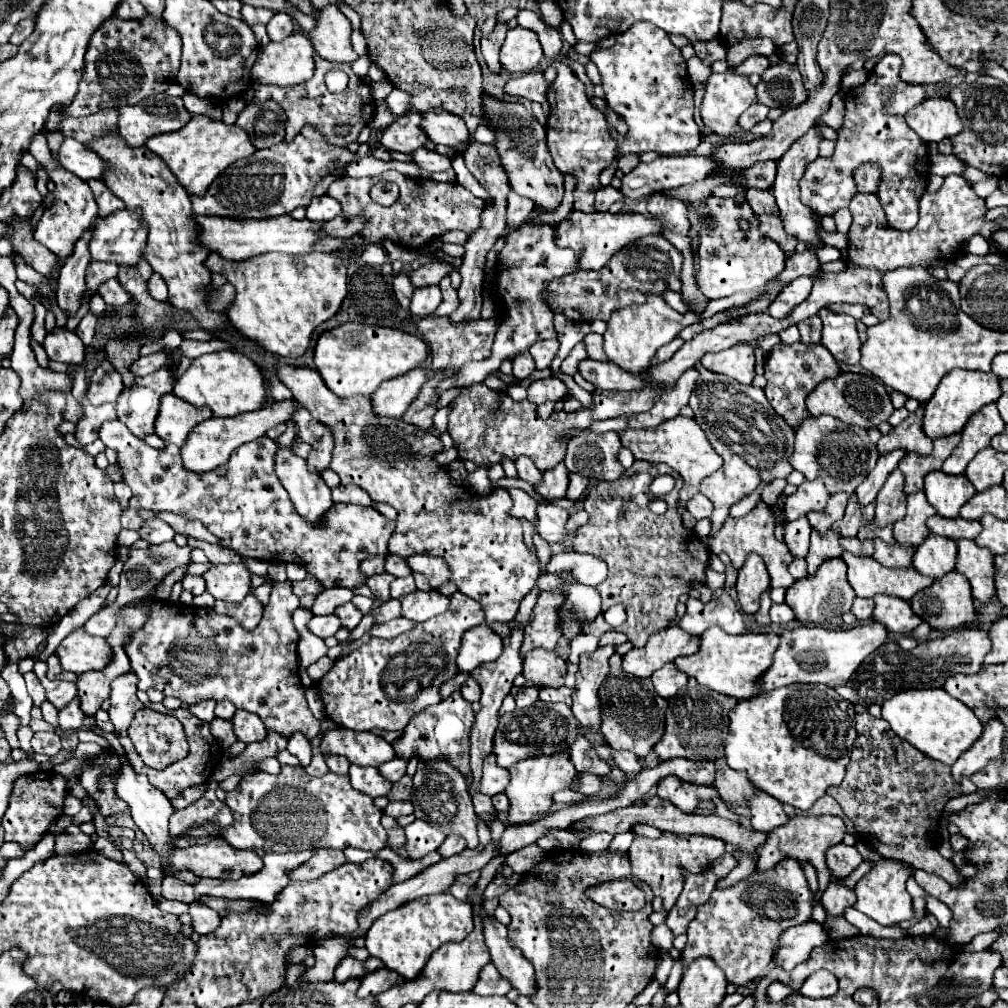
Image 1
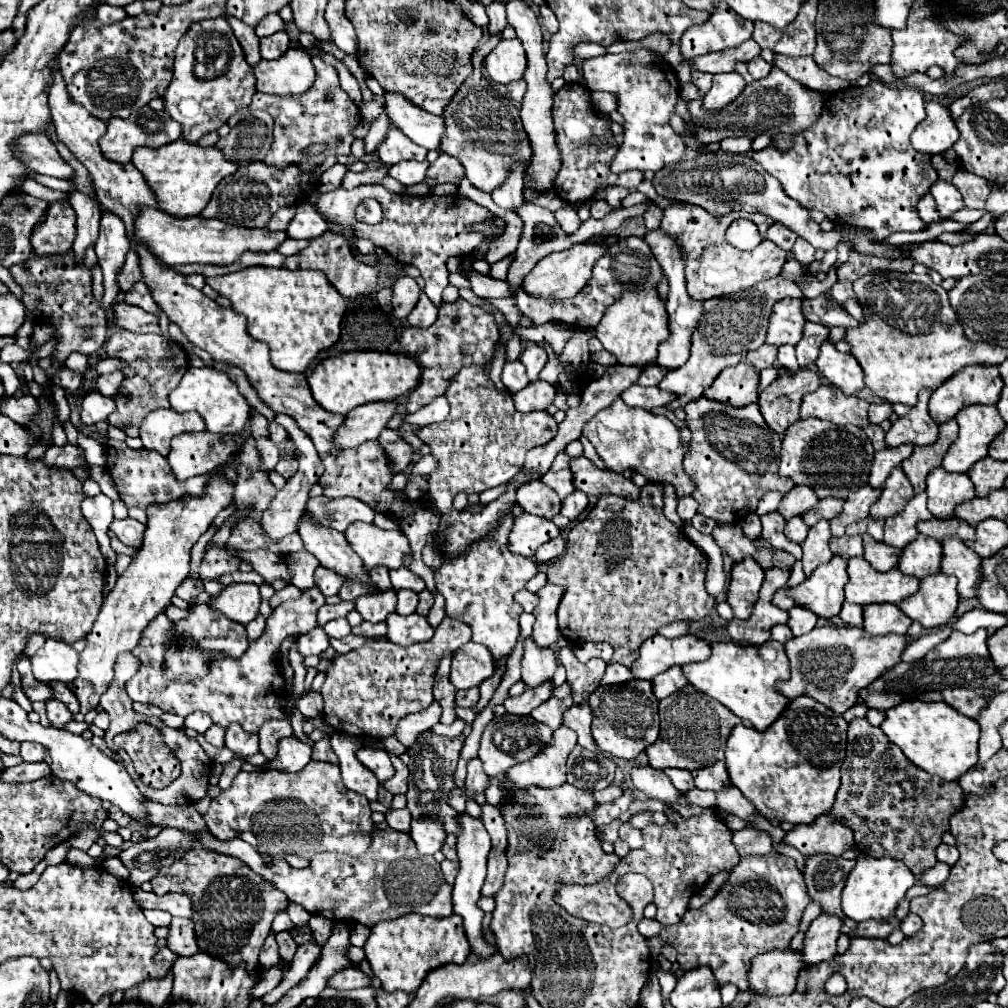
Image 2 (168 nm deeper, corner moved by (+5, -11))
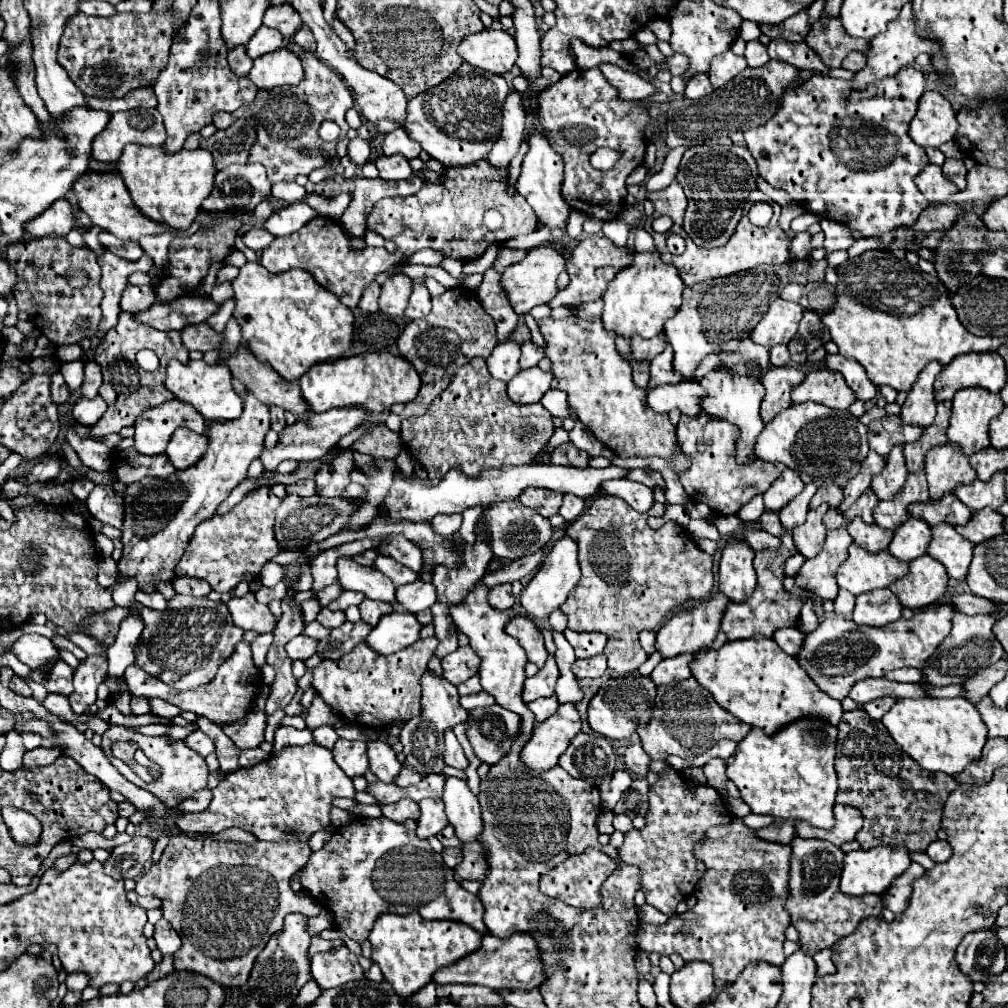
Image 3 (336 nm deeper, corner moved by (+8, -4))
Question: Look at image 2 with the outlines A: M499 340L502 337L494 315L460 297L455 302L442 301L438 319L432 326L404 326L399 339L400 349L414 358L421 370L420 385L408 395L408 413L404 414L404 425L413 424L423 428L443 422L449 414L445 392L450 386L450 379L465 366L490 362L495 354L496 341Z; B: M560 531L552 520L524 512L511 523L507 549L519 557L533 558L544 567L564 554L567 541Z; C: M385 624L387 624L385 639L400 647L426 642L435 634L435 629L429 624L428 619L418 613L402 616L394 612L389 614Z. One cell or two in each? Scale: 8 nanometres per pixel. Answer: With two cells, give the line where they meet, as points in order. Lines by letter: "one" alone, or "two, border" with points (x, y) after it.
A: two, border (444, 395), (438, 396), (428, 404), (408, 413)
B: two, border (559, 535), (542, 543), (535, 550), (533, 557)
C: one

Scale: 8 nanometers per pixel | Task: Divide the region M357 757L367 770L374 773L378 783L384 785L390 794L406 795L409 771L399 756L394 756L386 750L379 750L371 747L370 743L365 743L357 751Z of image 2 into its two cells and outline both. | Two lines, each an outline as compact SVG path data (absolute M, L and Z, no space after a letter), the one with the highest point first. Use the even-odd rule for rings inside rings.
M365 743L357 751L357 757L362 765L366 766L367 770L374 773L374 777L378 779L378 783L384 785L386 780L392 778L395 773L393 762L389 752L371 747L370 743Z
M389 753L389 756L391 757L391 762L393 762L395 773L392 778L384 782L384 788L386 788L386 790L393 795L406 795L409 777L408 768L406 764L402 762L399 756L394 756L392 753Z

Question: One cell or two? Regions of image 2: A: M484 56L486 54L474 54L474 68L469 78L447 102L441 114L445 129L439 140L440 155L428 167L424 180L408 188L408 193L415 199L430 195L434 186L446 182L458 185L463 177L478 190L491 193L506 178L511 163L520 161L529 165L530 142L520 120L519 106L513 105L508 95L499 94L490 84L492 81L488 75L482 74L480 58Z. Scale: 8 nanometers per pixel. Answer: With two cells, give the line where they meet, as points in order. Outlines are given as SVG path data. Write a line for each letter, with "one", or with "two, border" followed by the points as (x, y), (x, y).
A: two, border (440, 155), (453, 156), (461, 165), (465, 176)

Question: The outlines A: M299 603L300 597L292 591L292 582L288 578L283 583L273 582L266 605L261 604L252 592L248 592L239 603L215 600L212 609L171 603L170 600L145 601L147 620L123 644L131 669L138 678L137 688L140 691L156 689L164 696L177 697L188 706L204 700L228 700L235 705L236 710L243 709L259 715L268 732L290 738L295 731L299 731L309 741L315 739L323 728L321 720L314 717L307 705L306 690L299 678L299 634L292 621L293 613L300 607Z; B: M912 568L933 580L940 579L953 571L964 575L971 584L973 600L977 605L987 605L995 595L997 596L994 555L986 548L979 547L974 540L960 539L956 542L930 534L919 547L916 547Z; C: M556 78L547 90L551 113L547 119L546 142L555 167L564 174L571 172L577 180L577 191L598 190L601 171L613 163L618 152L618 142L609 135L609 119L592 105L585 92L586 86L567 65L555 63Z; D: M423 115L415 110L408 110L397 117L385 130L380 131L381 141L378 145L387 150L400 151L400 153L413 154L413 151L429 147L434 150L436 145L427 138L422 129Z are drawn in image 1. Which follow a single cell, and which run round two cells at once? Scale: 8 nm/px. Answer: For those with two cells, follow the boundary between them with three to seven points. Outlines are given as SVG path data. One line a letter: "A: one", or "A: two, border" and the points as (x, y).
A: two, border (264, 605), (261, 618), (252, 629), (242, 626), (232, 616), (220, 613), (212, 608)
B: two, border (957, 542), (957, 556), (955, 570)
C: one
D: one

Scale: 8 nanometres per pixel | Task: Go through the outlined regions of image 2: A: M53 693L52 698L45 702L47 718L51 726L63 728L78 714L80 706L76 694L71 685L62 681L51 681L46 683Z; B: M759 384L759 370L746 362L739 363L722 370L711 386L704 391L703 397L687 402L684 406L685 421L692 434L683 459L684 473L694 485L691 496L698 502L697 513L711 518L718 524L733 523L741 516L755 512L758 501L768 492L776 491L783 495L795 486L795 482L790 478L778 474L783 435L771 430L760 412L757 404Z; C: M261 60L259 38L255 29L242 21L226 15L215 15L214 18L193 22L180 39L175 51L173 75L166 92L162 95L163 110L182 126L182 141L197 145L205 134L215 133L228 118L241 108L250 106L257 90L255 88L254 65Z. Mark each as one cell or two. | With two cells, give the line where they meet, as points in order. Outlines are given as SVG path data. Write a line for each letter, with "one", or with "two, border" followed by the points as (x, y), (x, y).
A: two, border (52, 698), (59, 699), (73, 714)
B: two, border (702, 397), (735, 407), (747, 406), (753, 402), (756, 403)
C: two, border (227, 17), (226, 19), (239, 43), (245, 61), (252, 67)

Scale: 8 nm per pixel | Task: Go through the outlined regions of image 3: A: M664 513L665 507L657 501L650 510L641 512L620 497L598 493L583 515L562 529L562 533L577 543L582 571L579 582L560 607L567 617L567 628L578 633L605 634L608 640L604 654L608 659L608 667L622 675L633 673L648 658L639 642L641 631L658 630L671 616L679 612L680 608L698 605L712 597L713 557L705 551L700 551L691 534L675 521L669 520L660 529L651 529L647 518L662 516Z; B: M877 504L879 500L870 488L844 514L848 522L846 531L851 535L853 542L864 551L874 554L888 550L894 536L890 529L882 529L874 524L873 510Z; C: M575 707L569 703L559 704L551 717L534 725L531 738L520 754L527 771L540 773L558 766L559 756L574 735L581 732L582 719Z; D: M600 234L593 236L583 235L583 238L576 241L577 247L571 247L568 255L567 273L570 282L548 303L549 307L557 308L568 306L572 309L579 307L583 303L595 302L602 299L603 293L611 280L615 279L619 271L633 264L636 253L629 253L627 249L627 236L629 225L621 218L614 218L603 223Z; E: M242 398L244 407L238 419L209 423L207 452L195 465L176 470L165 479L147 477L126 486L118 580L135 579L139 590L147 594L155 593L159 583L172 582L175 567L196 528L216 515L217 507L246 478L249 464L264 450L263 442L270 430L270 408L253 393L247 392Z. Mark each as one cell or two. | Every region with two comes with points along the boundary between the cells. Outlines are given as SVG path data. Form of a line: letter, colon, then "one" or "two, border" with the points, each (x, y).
A: one
B: two, border (848, 522), (855, 517), (859, 517), (864, 522), (873, 524)
C: one
D: two, border (601, 233), (618, 246), (625, 245)
E: one

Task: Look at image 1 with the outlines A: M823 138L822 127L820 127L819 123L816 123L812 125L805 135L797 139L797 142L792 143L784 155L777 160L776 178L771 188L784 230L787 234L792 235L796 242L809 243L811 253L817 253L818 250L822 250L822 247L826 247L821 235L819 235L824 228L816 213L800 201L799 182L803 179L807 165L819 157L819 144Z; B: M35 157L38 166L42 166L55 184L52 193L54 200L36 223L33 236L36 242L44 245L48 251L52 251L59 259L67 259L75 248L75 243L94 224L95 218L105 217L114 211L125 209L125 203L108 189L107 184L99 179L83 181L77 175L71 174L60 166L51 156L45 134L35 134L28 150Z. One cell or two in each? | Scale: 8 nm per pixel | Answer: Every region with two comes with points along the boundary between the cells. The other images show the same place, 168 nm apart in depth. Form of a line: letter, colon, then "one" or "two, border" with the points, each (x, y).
A: one
B: two, border (88, 182), (94, 199), (98, 215)

